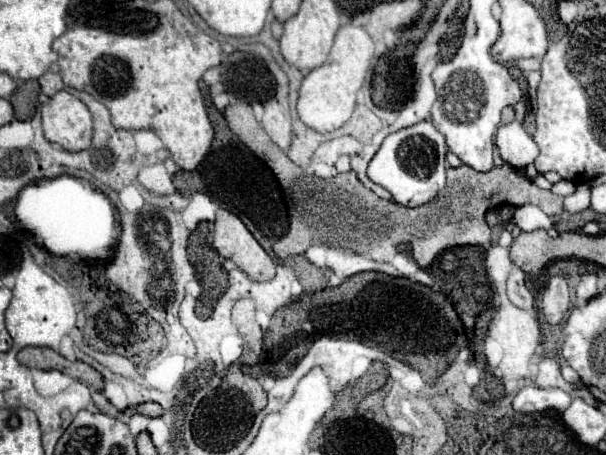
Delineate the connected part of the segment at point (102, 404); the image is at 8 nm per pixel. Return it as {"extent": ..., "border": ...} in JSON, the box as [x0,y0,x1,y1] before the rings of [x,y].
{"extent":[93,393,119,417],"border":[[[93,393],[93,401],[95,401],[95,405],[97,405],[97,409],[101,411],[101,413],[105,413],[105,415],[109,415],[109,417],[117,417],[119,415],[119,411],[101,395],[101,393]]]}

